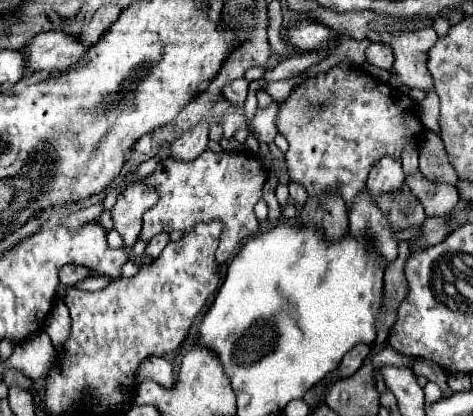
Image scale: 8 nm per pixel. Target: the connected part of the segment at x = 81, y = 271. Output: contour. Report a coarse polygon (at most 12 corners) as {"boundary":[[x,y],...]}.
{"boundary":[[64,265],[58,275],[64,287],[88,277],[82,265]]}

